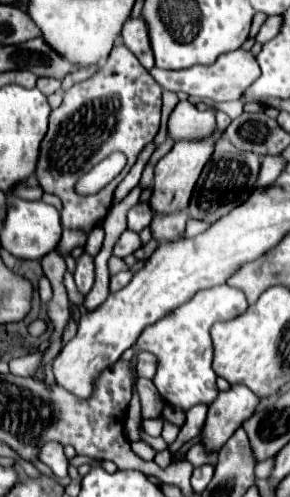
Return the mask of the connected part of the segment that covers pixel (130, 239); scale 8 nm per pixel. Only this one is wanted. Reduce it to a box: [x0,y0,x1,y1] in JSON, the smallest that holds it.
[114,229,142,257]

